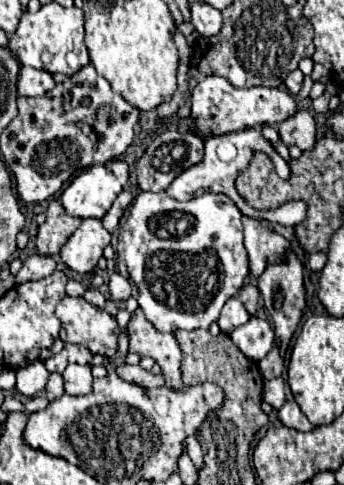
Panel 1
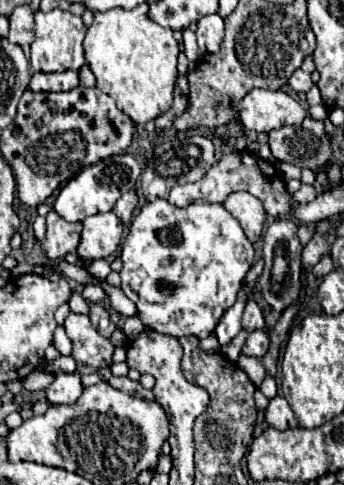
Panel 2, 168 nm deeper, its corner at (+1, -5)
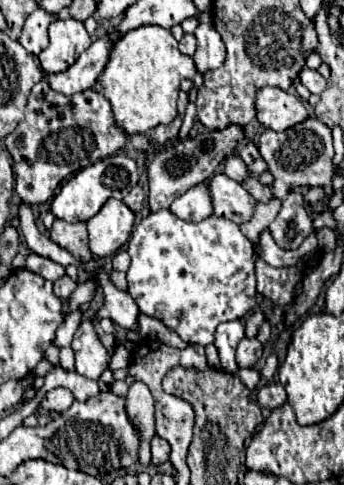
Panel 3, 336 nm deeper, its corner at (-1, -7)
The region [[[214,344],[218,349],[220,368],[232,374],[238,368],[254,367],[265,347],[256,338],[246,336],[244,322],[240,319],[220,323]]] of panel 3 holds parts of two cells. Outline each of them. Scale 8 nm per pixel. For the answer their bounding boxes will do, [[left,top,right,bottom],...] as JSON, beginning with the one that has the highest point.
[[214,319,246,374],[236,336,265,368]]

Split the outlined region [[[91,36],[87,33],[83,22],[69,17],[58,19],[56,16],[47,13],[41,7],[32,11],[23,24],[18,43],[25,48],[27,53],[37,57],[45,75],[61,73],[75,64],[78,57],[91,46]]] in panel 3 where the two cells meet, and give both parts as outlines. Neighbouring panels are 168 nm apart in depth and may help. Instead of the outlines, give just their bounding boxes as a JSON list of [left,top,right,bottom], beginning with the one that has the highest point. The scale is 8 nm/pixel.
[[18,6,56,57],[37,17,92,75]]

